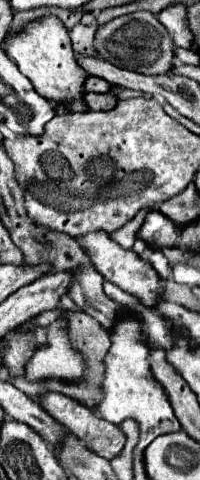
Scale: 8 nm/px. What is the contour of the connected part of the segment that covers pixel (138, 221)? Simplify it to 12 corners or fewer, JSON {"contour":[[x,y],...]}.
{"contour":[[152,209],[138,211],[124,227],[110,235],[124,249],[132,249],[136,233]]}

